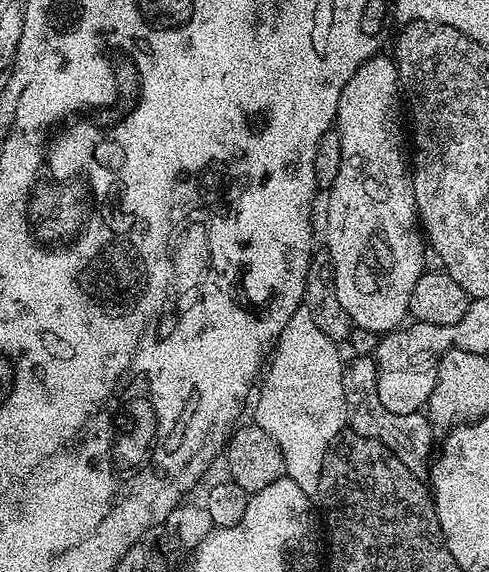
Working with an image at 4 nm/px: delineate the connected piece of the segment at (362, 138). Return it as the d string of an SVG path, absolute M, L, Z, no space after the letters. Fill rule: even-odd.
M378 55L376 57L372 57L371 59L367 59L367 63L363 63L359 67L359 71L355 71L355 75L351 75L351 79L347 83L347 87L343 87L343 95L339 95L339 107L337 108L337 120L335 122L335 131L339 135L339 143L341 144L341 162L339 163L339 167L343 167L343 177L351 177L351 173L353 173L353 177L355 177L355 181L353 183L357 183L357 179L359 181L375 181L377 185L379 185L379 189L381 189L381 183L385 181L385 183L393 183L393 187L401 187L401 191L399 191L399 195L401 195L401 203L403 203L403 199L405 199L405 213L407 213L407 233L401 233L401 227L399 227L399 233L389 233L387 237L383 235L383 237L375 237L375 227L373 229L369 229L369 227L361 227L361 245L365 247L365 243L367 243L367 239L369 239L369 243L371 243L371 239L375 241L375 249L377 251L367 251L365 255L369 255L369 257L351 257L351 259L335 259L333 260L333 270L335 271L335 291L337 292L337 298L339 299L339 303L343 303L343 311L347 311L347 315L353 320L354 326L358 329L366 329L367 331L375 331L379 335L384 335L386 333L390 333L393 330L397 329L398 326L402 324L409 317L409 300L411 299L411 291L415 291L415 283L419 278L421 278L422 273L426 272L425 267L425 250L427 248L426 242L423 240L422 230L419 228L419 218L417 215L417 204L415 203L415 195L413 194L413 178L411 176L411 165L407 160L407 153L401 150L401 117L403 121L403 94L399 88L399 82L397 79L397 65L393 62L392 56L389 55Z

